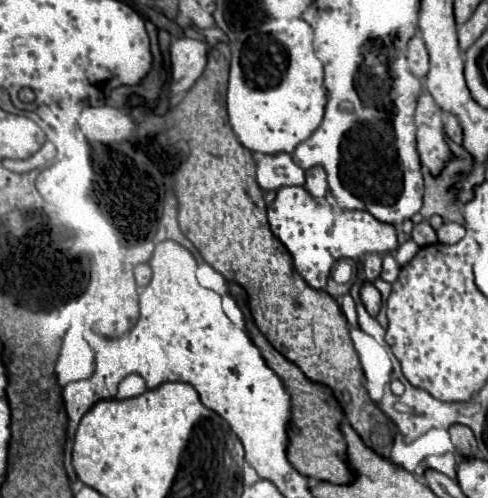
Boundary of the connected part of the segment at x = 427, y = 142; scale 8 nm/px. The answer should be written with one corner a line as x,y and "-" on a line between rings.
423,92
417,100
415,126
417,126
417,152
421,166
425,166
431,176
439,176
447,162
453,158
443,130
443,112
431,98

